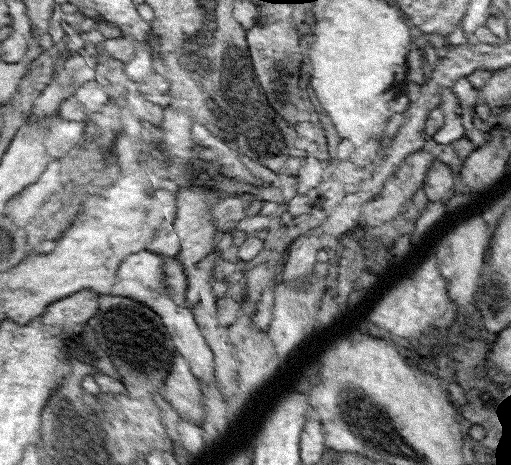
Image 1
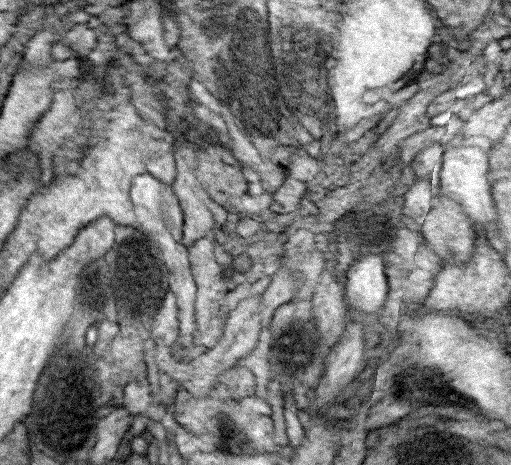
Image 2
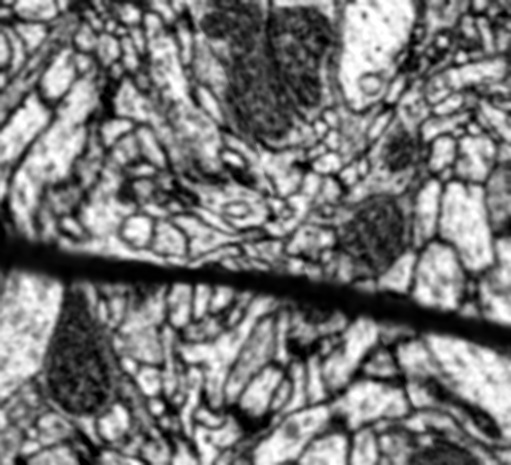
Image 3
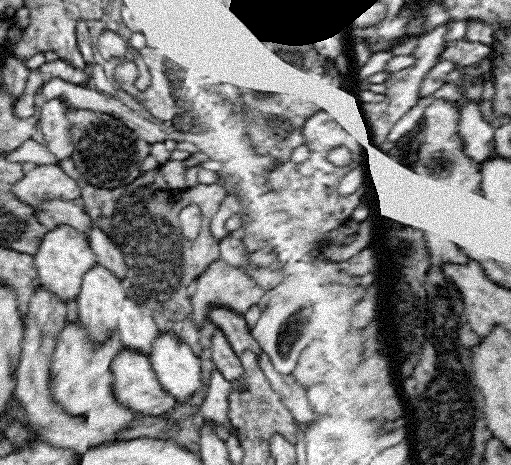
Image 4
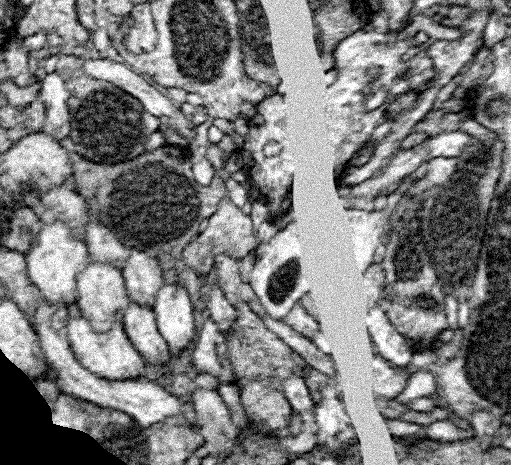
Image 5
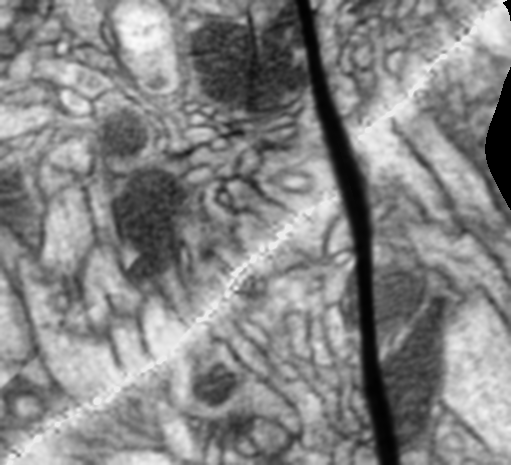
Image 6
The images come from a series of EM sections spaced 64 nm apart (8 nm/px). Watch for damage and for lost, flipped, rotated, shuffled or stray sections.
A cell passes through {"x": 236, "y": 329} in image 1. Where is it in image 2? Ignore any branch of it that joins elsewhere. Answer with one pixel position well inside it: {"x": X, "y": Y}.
{"x": 197, "y": 375}

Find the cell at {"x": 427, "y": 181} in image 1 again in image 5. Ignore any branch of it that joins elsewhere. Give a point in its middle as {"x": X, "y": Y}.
{"x": 30, "y": 165}

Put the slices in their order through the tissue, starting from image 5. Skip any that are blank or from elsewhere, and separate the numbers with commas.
5, 4, 6, 3, 2, 1

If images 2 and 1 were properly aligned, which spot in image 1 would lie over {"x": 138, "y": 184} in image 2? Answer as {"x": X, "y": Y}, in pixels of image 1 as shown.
{"x": 130, "y": 261}

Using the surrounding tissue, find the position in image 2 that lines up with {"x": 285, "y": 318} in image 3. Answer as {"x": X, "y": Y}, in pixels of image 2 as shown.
{"x": 263, "y": 366}

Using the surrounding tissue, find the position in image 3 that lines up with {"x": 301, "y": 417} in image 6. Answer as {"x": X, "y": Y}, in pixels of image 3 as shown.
{"x": 225, "y": 388}

